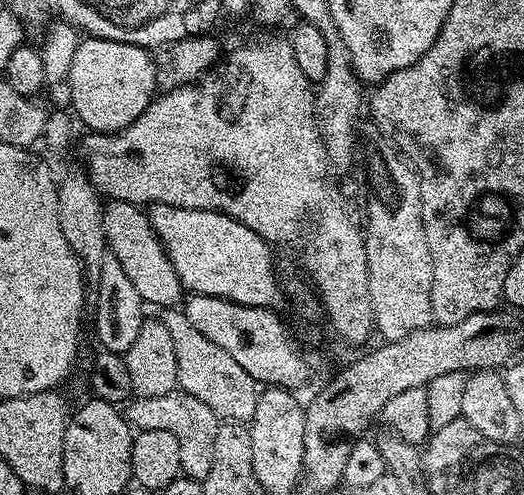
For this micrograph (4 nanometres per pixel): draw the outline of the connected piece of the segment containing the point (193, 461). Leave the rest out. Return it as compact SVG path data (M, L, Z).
M174 391L167 395L137 397L128 402L127 420L130 426L136 427L138 430L171 431L175 435L175 439L179 439L181 471L184 476L203 479L207 475L207 471L211 471L211 459L215 455L215 435L219 418L207 403L195 399L195 395Z

